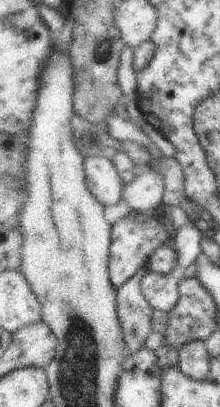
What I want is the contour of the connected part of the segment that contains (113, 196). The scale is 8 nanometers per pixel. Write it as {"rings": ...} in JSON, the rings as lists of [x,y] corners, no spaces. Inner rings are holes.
{"rings":[[[87,158],[88,188],[105,206],[116,206],[125,199],[126,185],[110,158]]]}

